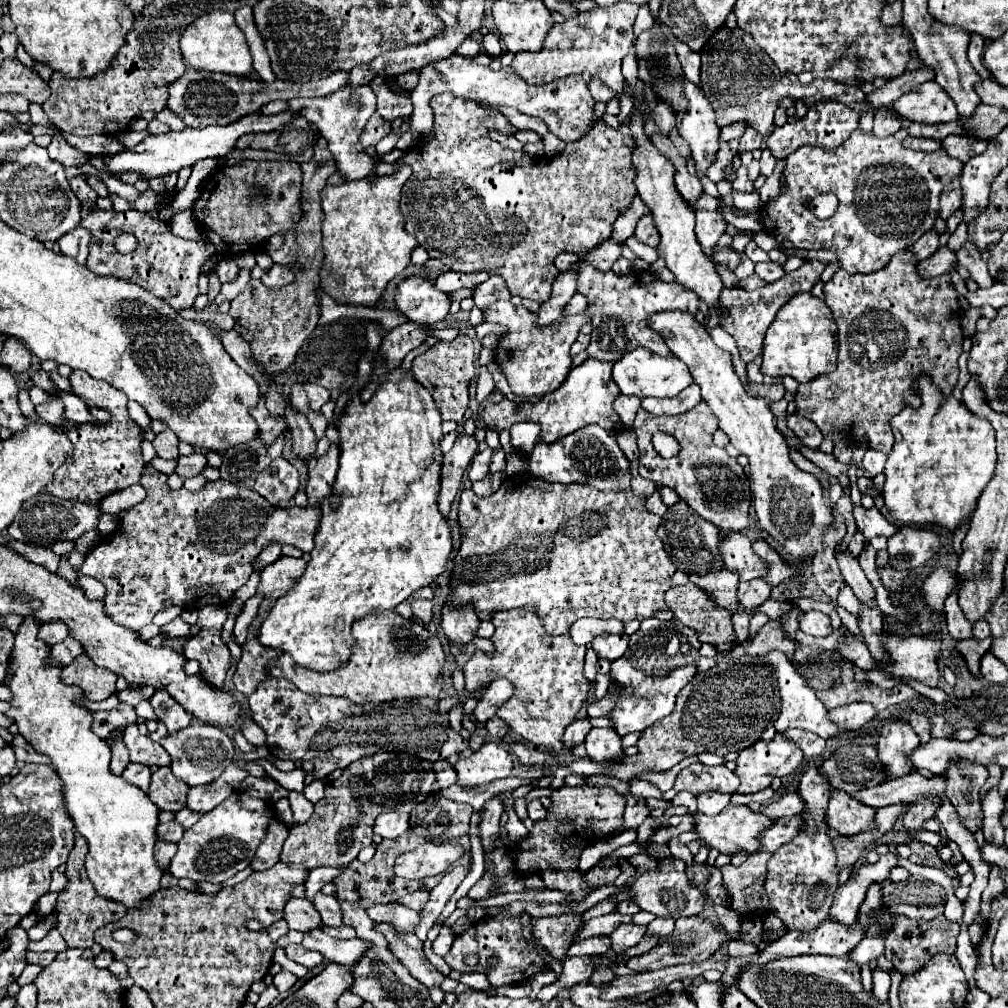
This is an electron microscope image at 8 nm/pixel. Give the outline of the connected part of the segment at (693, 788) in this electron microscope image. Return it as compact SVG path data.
M691 763L681 771L685 779L685 789L693 795L713 789L723 793L735 793L737 789L737 777L733 771L729 771L725 765L703 765L703 763Z

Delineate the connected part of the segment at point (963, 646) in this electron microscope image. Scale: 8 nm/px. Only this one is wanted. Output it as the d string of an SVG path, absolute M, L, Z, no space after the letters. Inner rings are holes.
M991 637L983 639L983 641L975 641L975 639L969 639L969 641L959 641L957 643L957 649L959 653L965 657L971 673L979 675L979 661L981 657L991 649Z

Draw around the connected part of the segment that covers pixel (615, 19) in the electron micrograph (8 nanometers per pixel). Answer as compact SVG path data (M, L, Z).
M615 3L611 7L595 7L591 11L579 13L575 17L569 17L563 25L555 25L549 31L549 37L557 41L557 37L571 39L571 49L563 51L559 47L543 47L541 51L523 51L515 53L515 59L511 67L515 69L517 75L521 75L527 83L549 83L553 79L561 79L571 73L583 73L589 71L591 75L599 75L603 85L607 85L615 97L619 97L625 89L625 77L621 75L621 61L627 55L629 47L635 43L633 35L633 21L637 17L639 5L633 3Z

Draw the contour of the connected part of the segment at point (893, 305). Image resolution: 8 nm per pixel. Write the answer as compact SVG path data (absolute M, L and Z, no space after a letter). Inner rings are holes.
M909 249L895 253L889 263L879 271L870 274L850 274L839 269L831 281L825 283L825 303L831 307L839 327L839 357L835 373L815 377L809 383L801 383L797 389L797 413L811 419L827 439L841 441L849 439L859 443L865 439L869 447L889 453L893 447L891 417L905 405L917 407L921 403L913 385L923 373L941 389L943 397L953 393L959 377L957 359L963 353L963 333L959 325L959 297L951 287L951 277L941 275L935 279L923 279L915 271L917 259Z

